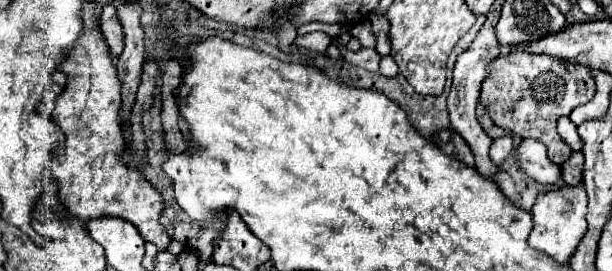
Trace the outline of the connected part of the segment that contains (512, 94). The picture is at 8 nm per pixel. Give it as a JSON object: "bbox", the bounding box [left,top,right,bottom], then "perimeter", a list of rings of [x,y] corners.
{"bbox":[480,50,594,164],"perimeter":[[[510,50],[488,64],[486,80],[482,82],[480,102],[488,110],[492,122],[508,128],[522,138],[534,138],[546,144],[550,158],[562,164],[570,158],[570,146],[556,132],[556,120],[570,114],[576,106],[594,98],[594,82],[586,66],[572,64],[548,54],[530,54],[524,50]]]}

